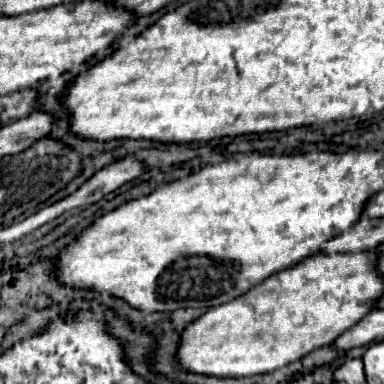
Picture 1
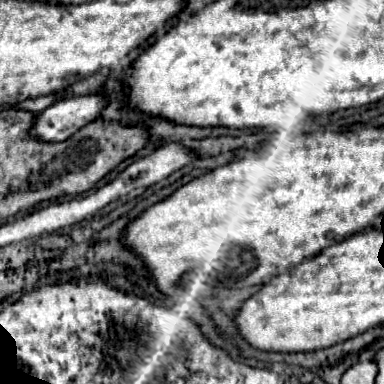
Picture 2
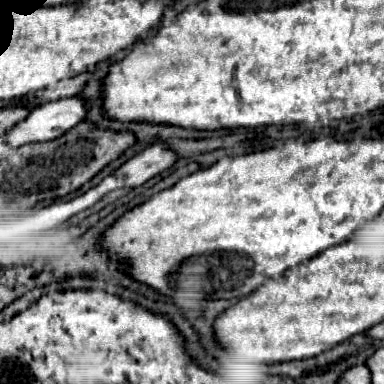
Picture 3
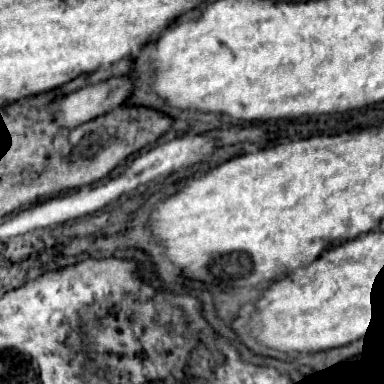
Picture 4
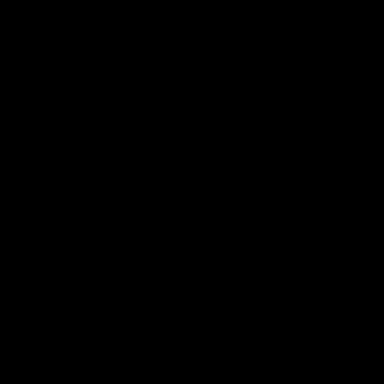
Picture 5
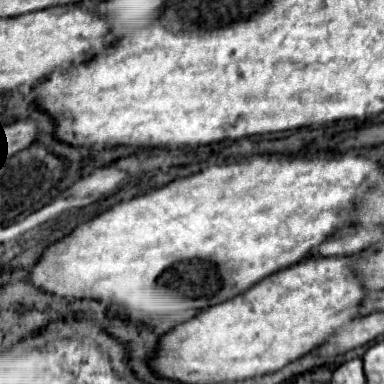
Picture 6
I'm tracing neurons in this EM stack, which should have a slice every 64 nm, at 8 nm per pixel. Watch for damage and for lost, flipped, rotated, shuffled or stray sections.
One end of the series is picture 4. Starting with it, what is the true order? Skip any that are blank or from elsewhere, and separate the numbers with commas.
4, 2, 3, 1, 6

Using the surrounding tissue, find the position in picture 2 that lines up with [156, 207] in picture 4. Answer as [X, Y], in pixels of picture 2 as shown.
[153, 212]

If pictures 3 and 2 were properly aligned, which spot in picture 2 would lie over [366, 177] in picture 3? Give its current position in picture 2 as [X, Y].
[369, 172]

